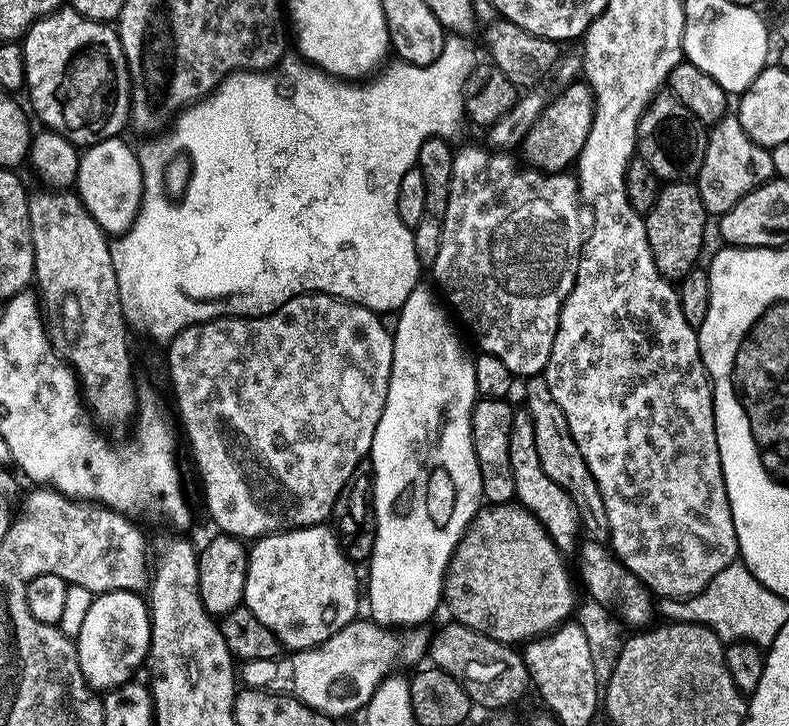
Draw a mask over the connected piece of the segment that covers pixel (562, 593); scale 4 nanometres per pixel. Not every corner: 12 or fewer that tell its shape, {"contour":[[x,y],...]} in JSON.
{"contour":[[519,503],[477,511],[451,619],[504,644],[565,623],[565,557]]}

